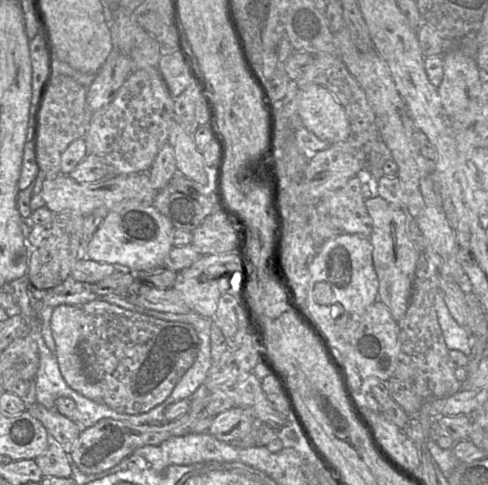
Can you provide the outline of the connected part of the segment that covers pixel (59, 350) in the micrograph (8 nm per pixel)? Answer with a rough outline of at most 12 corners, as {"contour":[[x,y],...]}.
{"contour":[[56,306],[50,325],[66,383],[102,401],[79,350],[81,307]]}

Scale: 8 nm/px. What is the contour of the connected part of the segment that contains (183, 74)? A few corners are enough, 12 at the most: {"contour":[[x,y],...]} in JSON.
{"contour":[[177,51],[160,57],[158,70],[172,97],[194,80]]}

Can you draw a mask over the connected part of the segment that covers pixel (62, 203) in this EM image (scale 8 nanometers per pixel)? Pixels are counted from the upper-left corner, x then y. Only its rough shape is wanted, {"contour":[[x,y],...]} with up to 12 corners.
{"contour":[[148,173],[90,183],[68,175],[44,179],[40,194],[53,214],[109,212],[121,202],[152,204]]}

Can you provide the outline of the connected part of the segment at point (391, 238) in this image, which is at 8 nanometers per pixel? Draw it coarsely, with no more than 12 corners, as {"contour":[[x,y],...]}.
{"contour":[[381,197],[366,199],[378,300],[398,323],[420,256],[410,217]]}

